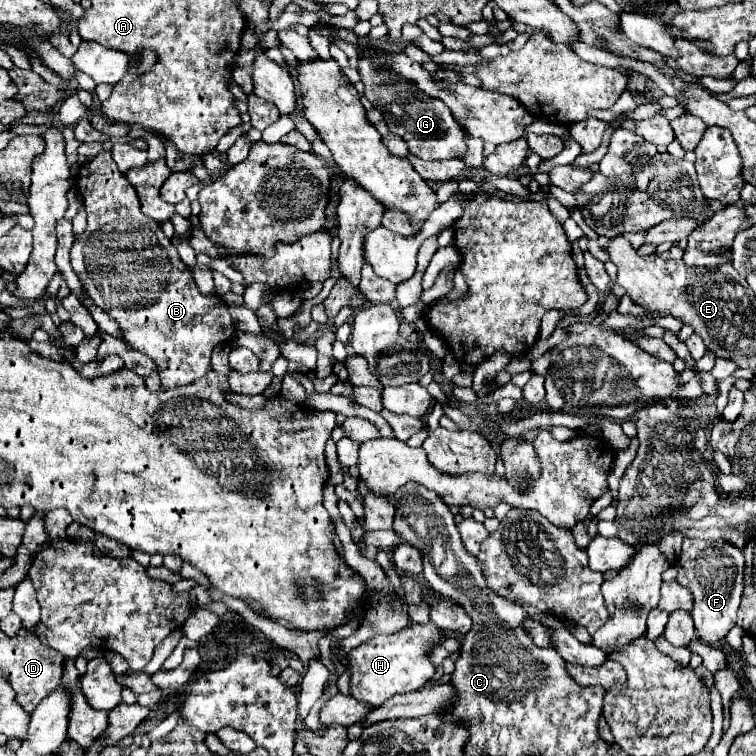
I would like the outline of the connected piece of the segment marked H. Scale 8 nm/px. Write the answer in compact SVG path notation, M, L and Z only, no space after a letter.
M433 622L421 626L411 624L395 634L377 634L371 640L363 642L355 650L349 652L349 672L351 672L351 694L373 706L389 700L393 694L407 694L419 690L425 682L429 682L435 674L435 666L429 660L431 650L445 642L447 632L441 632Z

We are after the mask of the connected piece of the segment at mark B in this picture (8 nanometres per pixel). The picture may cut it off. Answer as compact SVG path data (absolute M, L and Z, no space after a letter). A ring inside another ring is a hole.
M99 152L81 166L75 188L87 210L87 232L73 242L71 266L91 300L119 324L127 344L157 362L161 390L205 376L213 348L235 334L225 300L199 292L177 248L169 244L157 222L141 214L133 186L117 170L109 152Z

